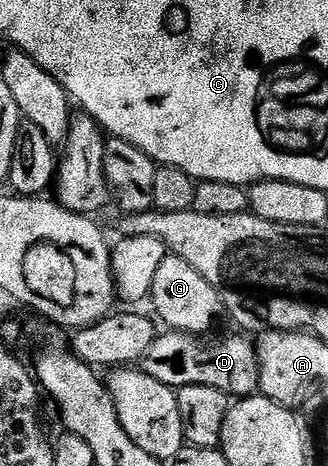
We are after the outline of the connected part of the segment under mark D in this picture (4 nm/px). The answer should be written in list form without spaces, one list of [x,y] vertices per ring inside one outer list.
[[[163,331],[143,357],[141,368],[153,379],[172,387],[204,385],[235,399],[252,396],[259,387],[256,346],[243,337],[215,337],[198,333]]]

